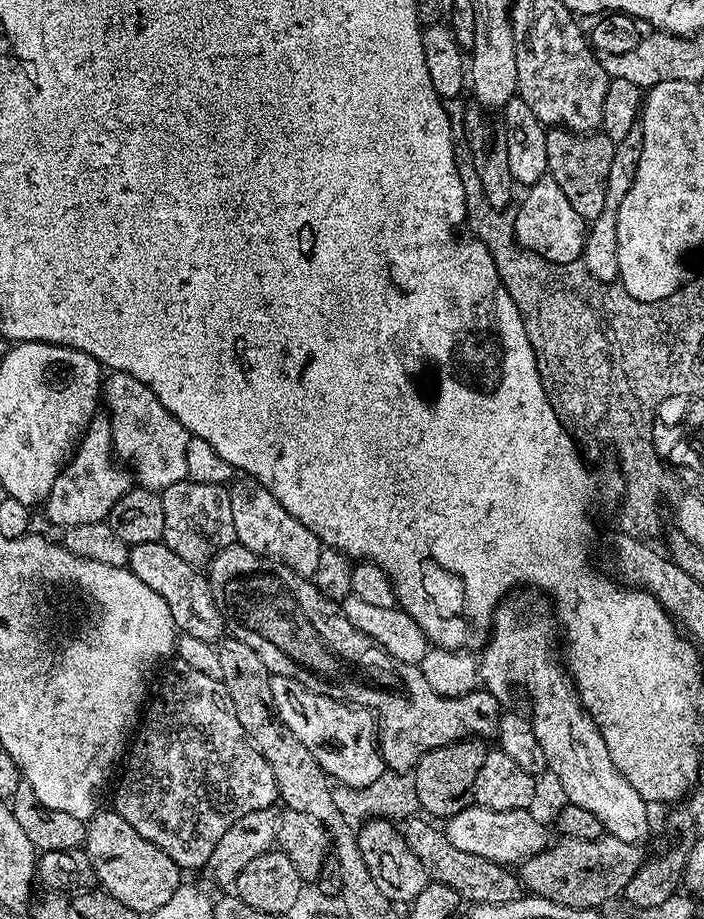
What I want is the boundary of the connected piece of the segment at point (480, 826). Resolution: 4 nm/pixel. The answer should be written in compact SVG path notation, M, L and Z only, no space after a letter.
M465 806L447 821L446 835L458 850L478 854L478 858L493 860L505 866L516 866L549 847L548 828L529 809L490 810L479 806Z

